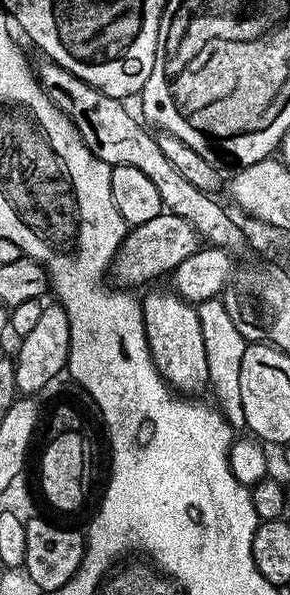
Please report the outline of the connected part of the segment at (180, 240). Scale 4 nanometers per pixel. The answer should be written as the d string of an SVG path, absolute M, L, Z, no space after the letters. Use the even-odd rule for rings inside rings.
M167 212L154 216L154 220L146 220L146 224L131 227L125 233L122 244L118 248L110 267L111 277L116 277L121 287L136 288L143 282L152 282L155 278L171 275L186 256L194 256L196 250L201 249L200 233L182 216L174 216Z

